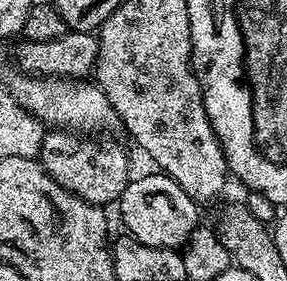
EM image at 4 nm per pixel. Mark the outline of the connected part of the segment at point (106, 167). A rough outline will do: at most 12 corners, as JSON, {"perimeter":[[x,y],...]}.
{"perimeter":[[58,127],[38,162],[65,191],[118,202],[133,172],[115,141]]}

